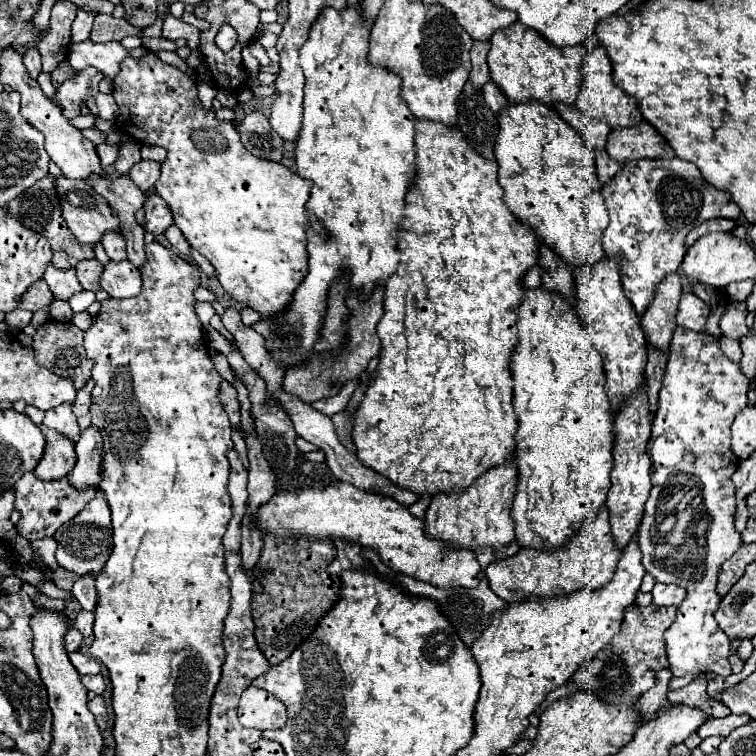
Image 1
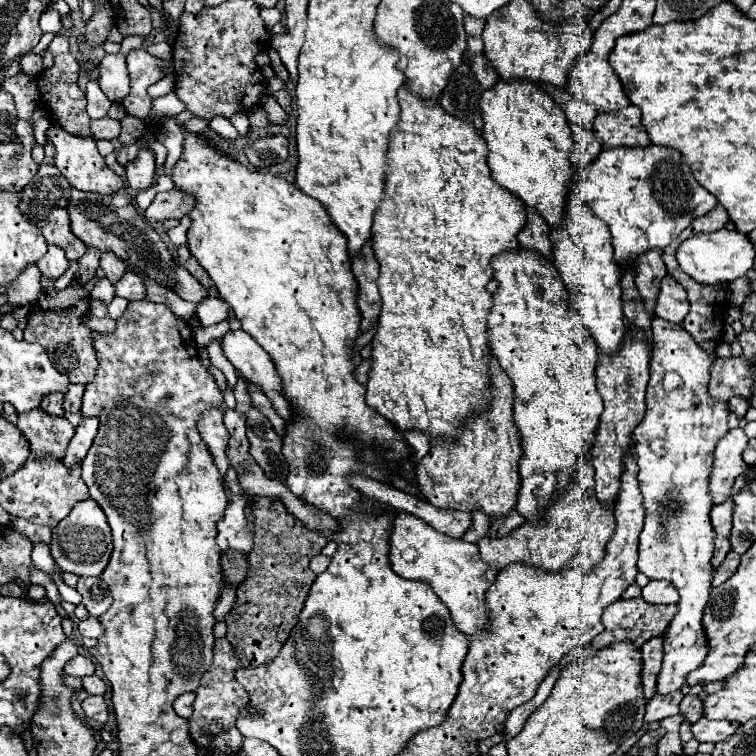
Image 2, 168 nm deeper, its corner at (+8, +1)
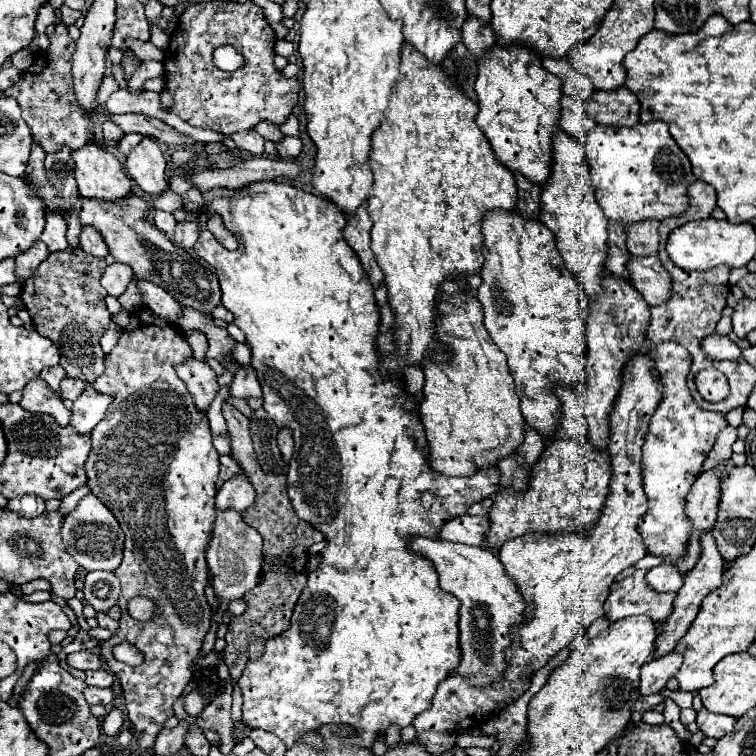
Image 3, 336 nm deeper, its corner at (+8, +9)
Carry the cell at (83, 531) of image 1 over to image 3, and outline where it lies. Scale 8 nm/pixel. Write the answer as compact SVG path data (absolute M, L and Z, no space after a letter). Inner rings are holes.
M84 496L76 510L72 510L64 524L62 524L62 540L68 548L68 554L84 568L84 570L108 570L114 572L122 562L122 550L124 550L124 532L118 524L118 520L112 516L112 512L94 496Z

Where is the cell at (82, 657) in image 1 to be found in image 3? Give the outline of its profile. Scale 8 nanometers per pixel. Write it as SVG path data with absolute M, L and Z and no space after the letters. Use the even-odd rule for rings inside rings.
M82 650L82 652L74 652L74 654L68 654L66 658L68 666L70 668L76 668L76 670L96 670L96 668L102 668L102 658L94 652L88 652L88 650Z

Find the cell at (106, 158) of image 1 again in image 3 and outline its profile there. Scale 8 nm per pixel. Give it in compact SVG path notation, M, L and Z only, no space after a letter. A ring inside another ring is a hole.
M106 120L104 124L102 124L102 128L104 128L104 140L112 140L112 142L118 142L122 136L124 136L124 132L112 122L112 120Z

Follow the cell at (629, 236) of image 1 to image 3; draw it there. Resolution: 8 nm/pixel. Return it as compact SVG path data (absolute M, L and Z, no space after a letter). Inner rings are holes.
M640 122L632 128L598 124L588 132L584 146L596 202L610 222L620 222L622 226L642 220L662 222L688 208L686 190L696 178L690 170L688 156L670 136L666 122Z

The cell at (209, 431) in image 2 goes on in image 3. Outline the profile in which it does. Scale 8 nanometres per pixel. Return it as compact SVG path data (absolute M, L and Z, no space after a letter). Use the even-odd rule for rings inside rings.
M190 356L186 362L176 364L176 374L184 380L188 390L192 392L196 408L206 412L218 394L218 382L214 370L206 362Z

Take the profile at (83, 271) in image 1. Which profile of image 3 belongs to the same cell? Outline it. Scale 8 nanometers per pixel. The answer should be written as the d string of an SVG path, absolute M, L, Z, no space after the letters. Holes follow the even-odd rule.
M82 226L80 232L80 246L86 254L98 256L98 258L106 258L108 256L108 244L104 242L102 234L96 232L92 226Z

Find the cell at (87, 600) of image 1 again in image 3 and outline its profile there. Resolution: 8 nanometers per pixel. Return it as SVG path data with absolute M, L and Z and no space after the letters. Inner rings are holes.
M88 572L84 580L84 598L96 612L108 612L118 604L120 580L114 572Z

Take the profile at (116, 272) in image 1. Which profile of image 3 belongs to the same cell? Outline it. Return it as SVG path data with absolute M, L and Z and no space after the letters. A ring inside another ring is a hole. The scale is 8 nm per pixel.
M140 280L138 286L142 292L144 306L150 308L158 318L164 318L168 324L176 324L176 318L180 318L180 312L182 312L182 304L152 282Z

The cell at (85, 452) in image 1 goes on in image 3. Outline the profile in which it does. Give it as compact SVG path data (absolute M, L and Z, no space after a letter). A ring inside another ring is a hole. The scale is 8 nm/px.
M86 384L84 394L80 394L80 398L74 400L70 424L80 434L90 434L92 428L104 418L110 402L112 402L112 396L100 394L98 390L94 390L92 384Z

